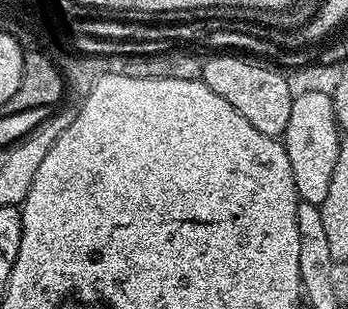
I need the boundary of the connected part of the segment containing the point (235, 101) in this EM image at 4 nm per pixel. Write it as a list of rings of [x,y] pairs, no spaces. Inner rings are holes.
[[[241,53],[210,55],[210,59],[206,58],[201,65],[200,80],[207,85],[207,89],[211,89],[211,93],[219,93],[219,97],[223,97],[223,101],[227,101],[231,109],[236,109],[250,125],[255,125],[259,133],[281,137],[287,129],[294,98],[288,88],[286,72],[276,71],[265,64],[268,62],[257,57],[246,57]]]

